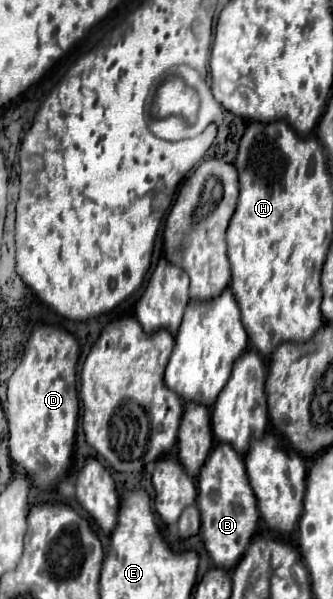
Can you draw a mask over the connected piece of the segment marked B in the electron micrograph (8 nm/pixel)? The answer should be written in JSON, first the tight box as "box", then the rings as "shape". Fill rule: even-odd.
{"box":[196,443,258,569],"shape":[[[218,443],[212,449],[208,463],[204,463],[198,475],[196,501],[202,513],[202,539],[212,563],[216,567],[232,569],[240,561],[258,527],[256,497],[252,495],[252,487],[248,487],[248,475],[244,475],[244,457],[238,451],[224,447],[224,443]]]}

